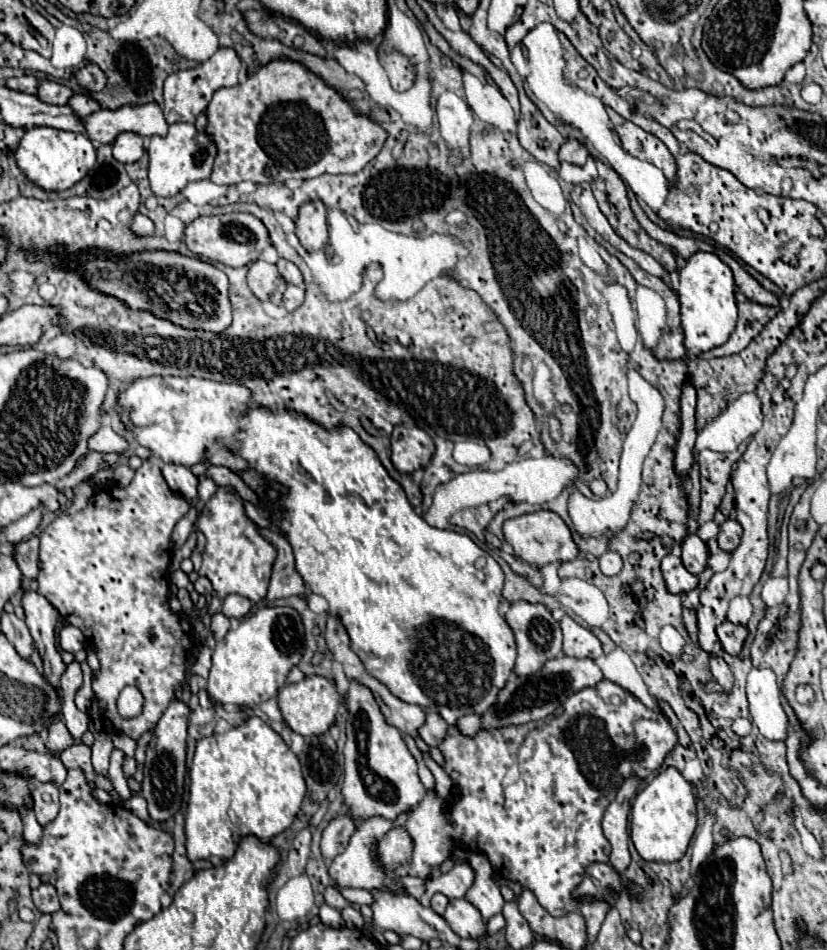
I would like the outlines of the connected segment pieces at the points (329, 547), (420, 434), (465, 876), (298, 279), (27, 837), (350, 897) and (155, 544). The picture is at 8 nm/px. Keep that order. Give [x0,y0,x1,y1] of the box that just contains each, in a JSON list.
[[120,377,516,725],[392,425,434,473],[419,865,474,907],[276,259,304,285],[22,809,42,843],[340,887,374,905],[38,459,192,741]]

